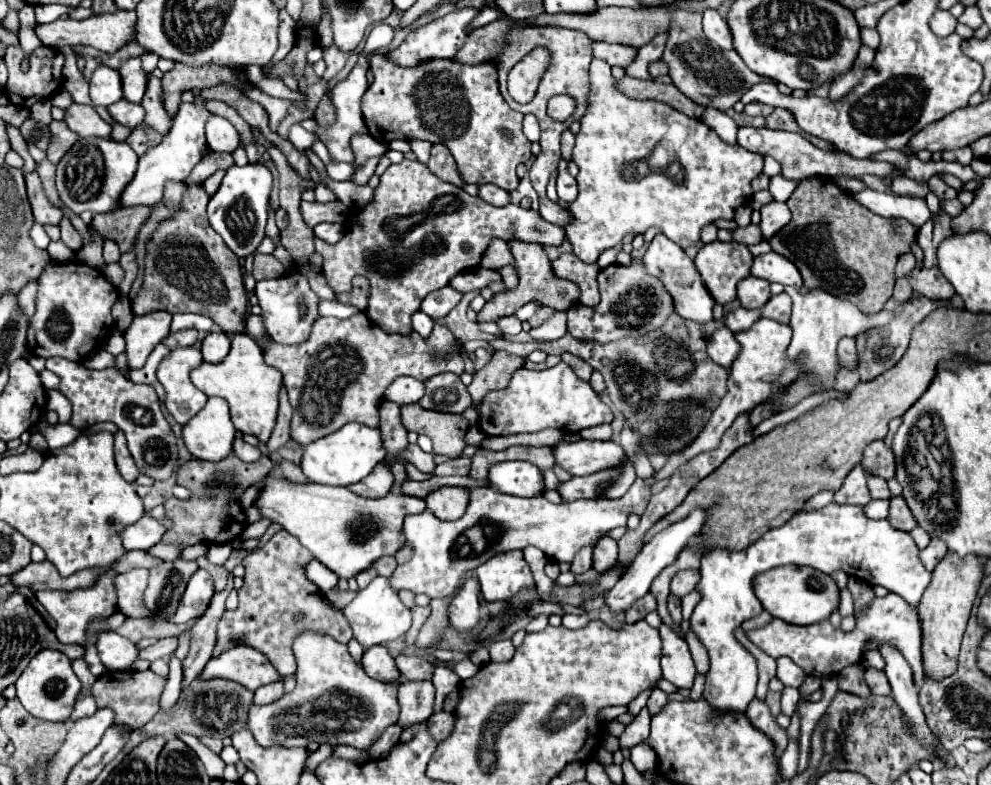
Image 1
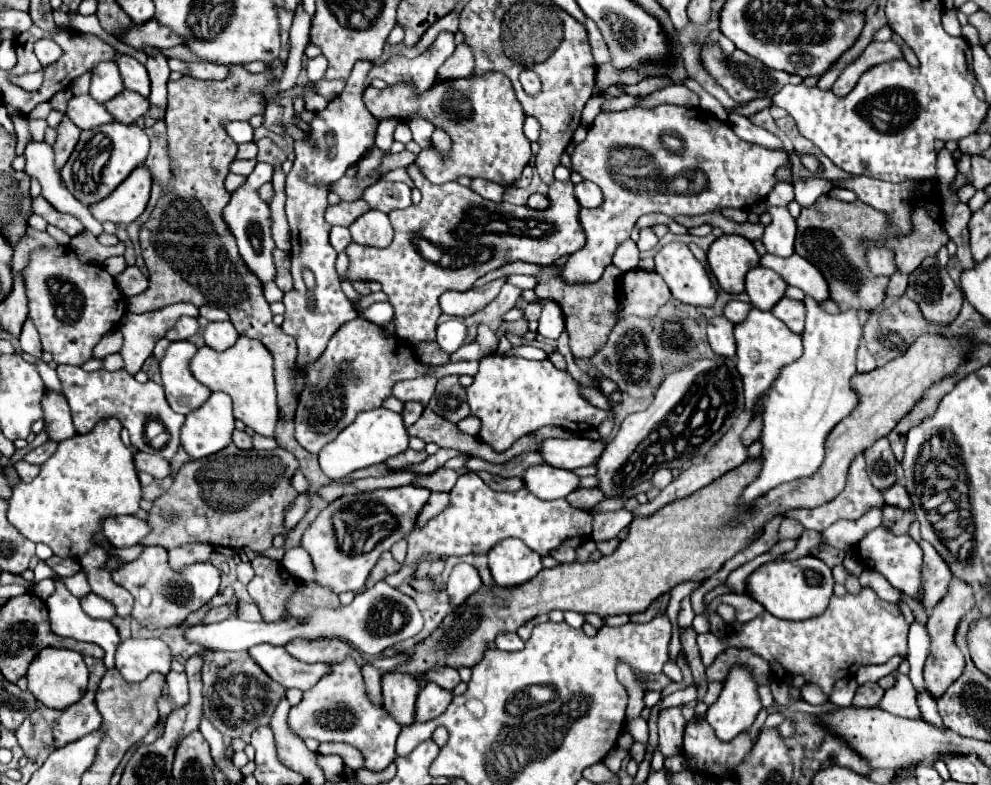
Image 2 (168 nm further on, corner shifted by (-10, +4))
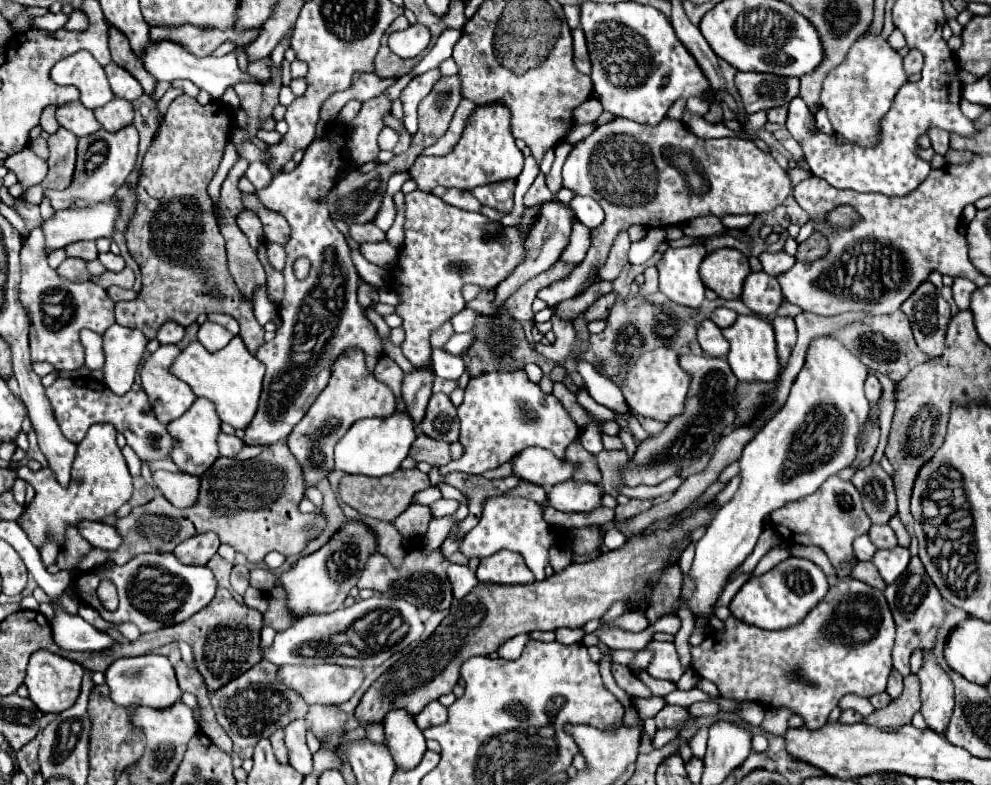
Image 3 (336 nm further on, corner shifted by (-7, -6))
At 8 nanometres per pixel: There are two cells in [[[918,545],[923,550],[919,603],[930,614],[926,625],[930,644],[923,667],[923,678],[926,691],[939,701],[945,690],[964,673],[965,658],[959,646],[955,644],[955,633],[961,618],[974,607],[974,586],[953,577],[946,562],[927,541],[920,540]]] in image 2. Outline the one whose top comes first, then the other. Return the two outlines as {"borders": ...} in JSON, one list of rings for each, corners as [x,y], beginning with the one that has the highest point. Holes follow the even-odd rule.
{"borders":[[[[927,541],[918,542],[923,550],[919,603],[929,614],[947,594],[953,574],[936,549]]],[[[953,577],[948,592],[930,613],[926,629],[930,640],[928,656],[923,667],[925,688],[932,698],[939,698],[948,690],[948,687],[964,673],[965,658],[959,646],[955,644],[956,627],[967,612],[974,607],[973,585]]]]}

